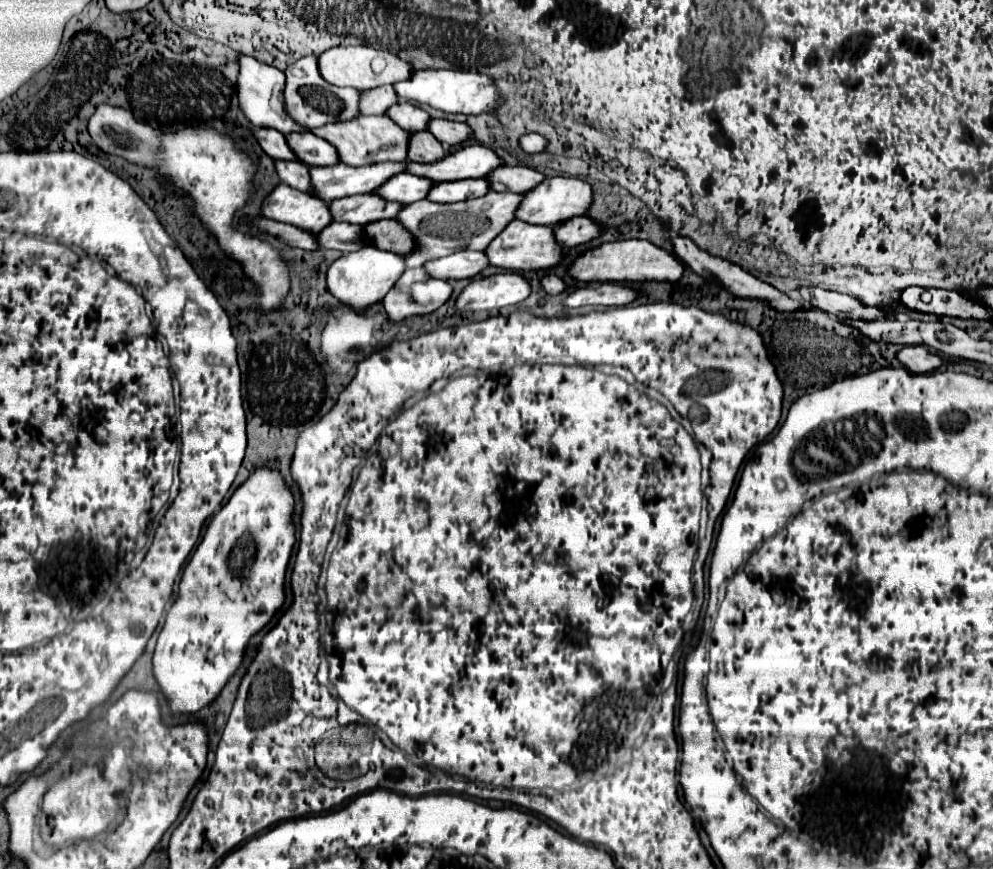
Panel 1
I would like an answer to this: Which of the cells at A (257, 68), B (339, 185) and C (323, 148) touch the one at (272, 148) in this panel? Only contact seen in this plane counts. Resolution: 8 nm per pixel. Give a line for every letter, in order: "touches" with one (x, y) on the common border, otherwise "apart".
A: touches (271, 127)
B: apart
C: touches (290, 147)

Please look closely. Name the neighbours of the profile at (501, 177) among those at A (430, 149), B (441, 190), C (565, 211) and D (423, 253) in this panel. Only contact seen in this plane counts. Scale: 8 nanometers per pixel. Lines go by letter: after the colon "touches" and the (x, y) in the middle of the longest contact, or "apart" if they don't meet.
A: apart
B: touches (488, 182)
C: touches (535, 184)
D: touches (505, 191)

